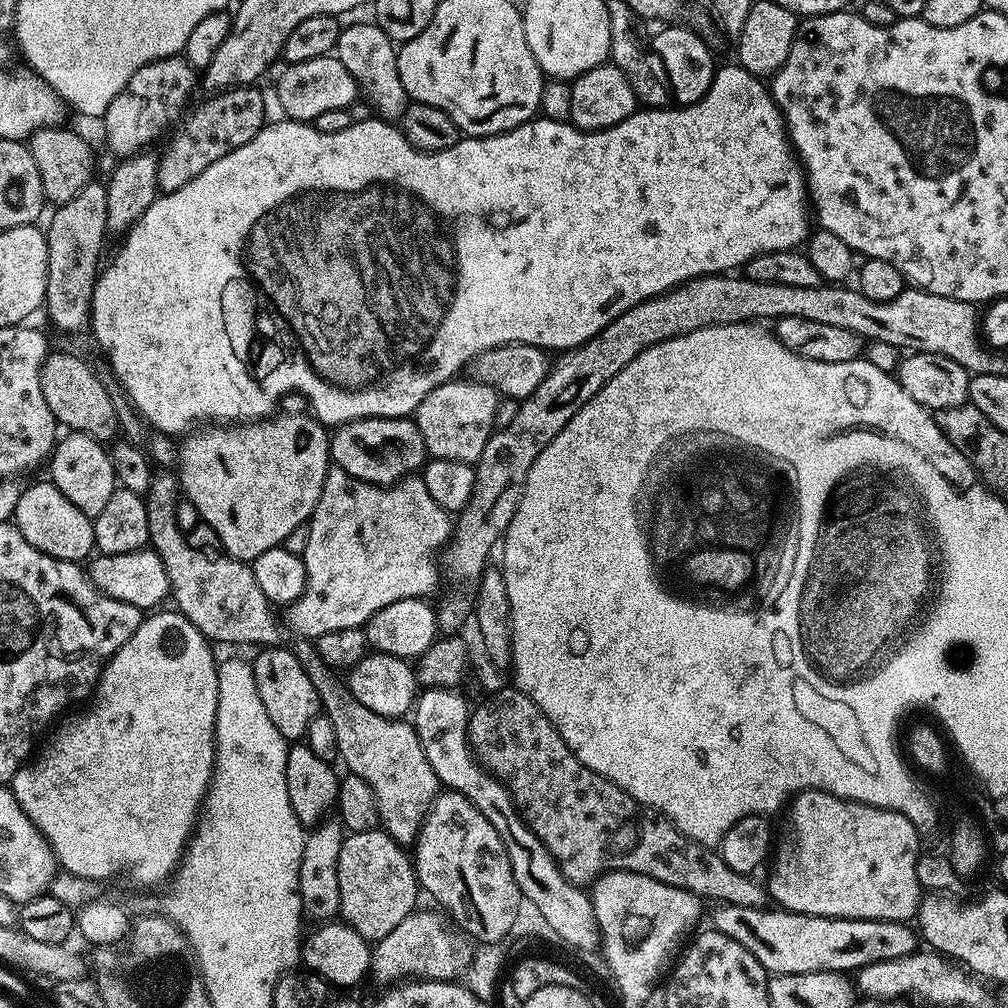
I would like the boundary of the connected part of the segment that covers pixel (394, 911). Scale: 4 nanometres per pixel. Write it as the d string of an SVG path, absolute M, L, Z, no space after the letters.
M373 830L370 832L354 832L343 837L341 853L338 854L338 890L340 891L339 915L344 915L343 923L353 928L369 942L375 942L386 938L402 918L406 918L417 907L416 892L418 893L418 881L416 869L403 847L397 844L387 832Z

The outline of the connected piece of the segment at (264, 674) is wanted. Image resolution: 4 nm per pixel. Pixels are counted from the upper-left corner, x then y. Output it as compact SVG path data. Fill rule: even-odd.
M268 646L251 661L254 682L258 686L258 698L262 698L262 706L266 706L266 714L270 714L270 722L278 726L278 734L282 734L289 742L299 741L307 737L310 722L321 711L320 695L314 690L314 682L306 674L295 651L288 652L281 646Z

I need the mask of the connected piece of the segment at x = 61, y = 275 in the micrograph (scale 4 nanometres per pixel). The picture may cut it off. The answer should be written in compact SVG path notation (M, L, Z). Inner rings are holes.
M98 180L88 182L68 203L59 205L45 229L47 238L47 284L44 310L60 330L76 332L89 323L93 286L98 275L104 234L108 232L108 190Z

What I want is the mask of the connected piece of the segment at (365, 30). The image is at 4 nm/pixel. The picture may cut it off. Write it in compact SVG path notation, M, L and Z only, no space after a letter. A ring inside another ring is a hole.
M352 24L339 33L335 42L335 55L344 63L346 70L356 80L357 85L376 104L389 108L395 114L403 114L409 106L408 95L402 86L402 78L396 65L397 45L375 24Z

